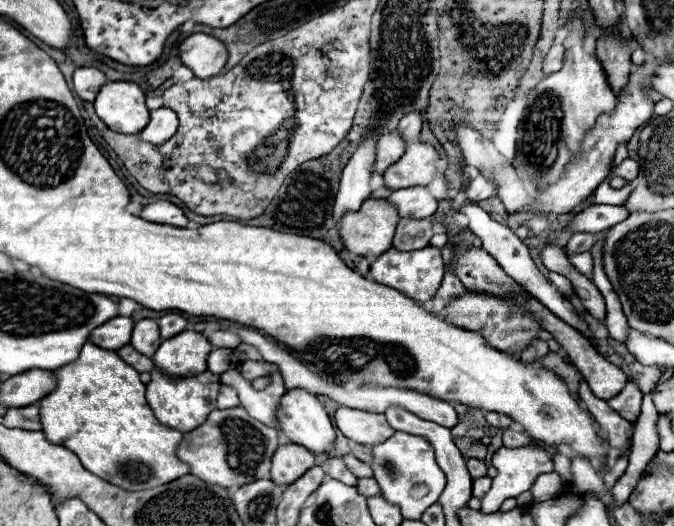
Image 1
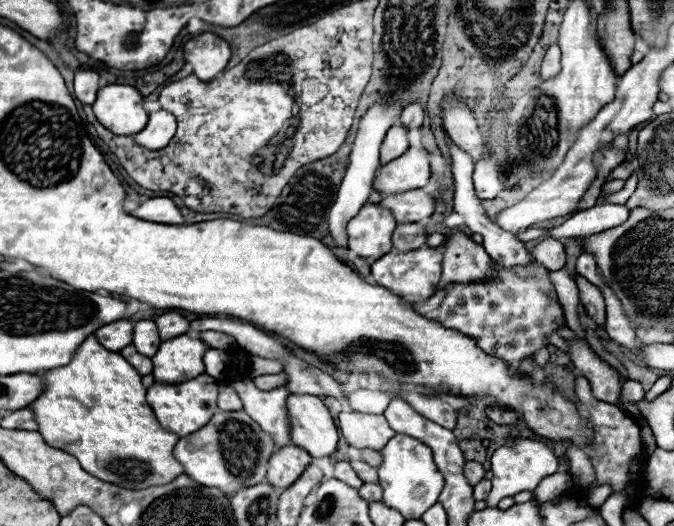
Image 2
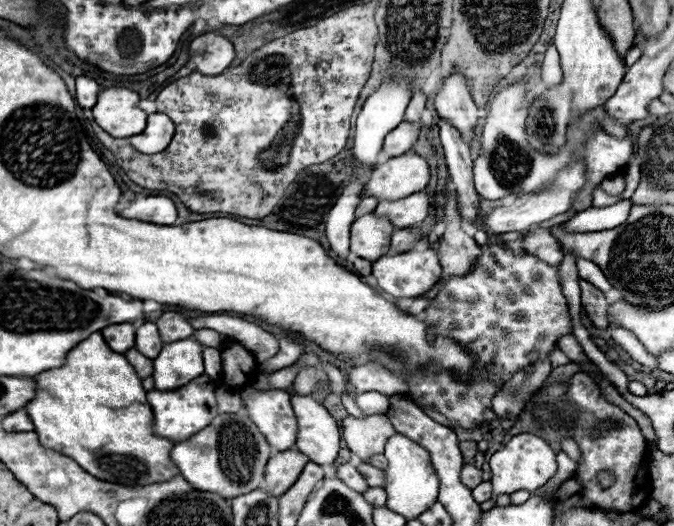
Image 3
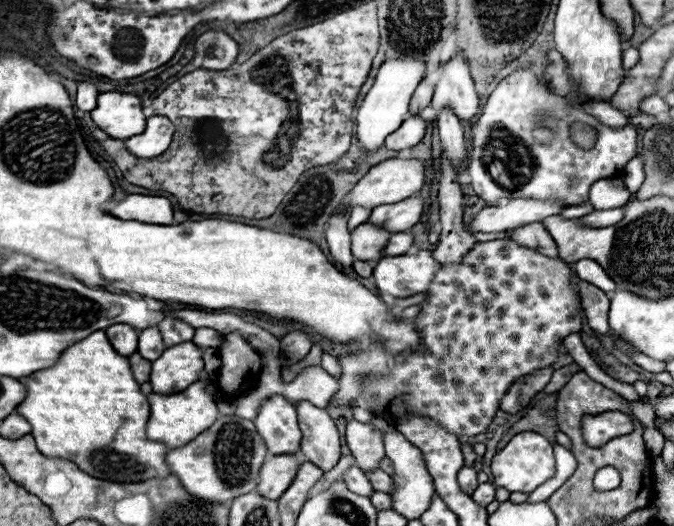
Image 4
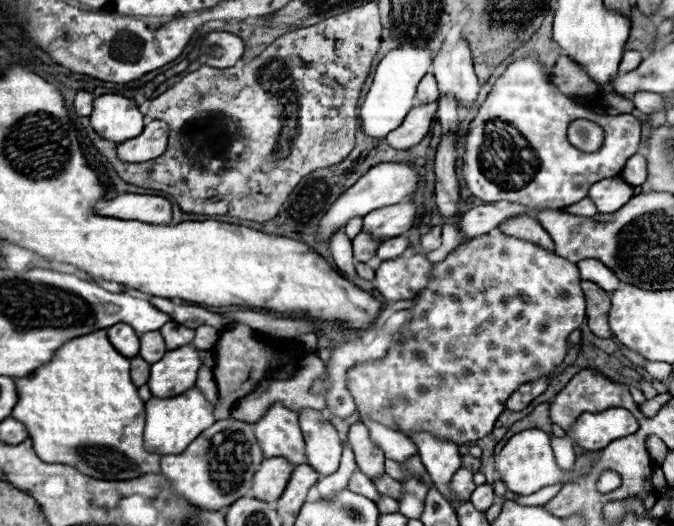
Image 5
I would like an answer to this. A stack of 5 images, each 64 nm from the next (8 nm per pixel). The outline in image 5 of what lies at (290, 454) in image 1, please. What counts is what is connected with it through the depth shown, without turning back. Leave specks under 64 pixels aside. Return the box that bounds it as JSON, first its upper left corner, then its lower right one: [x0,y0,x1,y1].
[250,458,296,502]

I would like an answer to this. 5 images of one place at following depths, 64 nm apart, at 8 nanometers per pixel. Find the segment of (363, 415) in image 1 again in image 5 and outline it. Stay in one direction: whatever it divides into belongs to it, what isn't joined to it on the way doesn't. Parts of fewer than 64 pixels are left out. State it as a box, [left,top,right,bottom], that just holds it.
[348,422,384,478]

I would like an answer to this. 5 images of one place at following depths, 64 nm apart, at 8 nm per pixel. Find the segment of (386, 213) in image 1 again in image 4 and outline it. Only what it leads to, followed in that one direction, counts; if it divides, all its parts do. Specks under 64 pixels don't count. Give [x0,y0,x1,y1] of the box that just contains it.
[352,220,390,260]

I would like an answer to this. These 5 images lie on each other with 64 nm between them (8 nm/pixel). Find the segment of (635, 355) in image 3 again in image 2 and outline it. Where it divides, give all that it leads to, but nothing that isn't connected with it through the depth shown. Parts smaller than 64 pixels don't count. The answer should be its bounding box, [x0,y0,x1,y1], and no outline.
[602,286,638,352]

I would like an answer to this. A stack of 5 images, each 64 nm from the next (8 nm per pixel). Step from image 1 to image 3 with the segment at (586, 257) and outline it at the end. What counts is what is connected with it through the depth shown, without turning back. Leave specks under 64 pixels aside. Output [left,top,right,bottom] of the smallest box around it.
[578,258,612,292]

